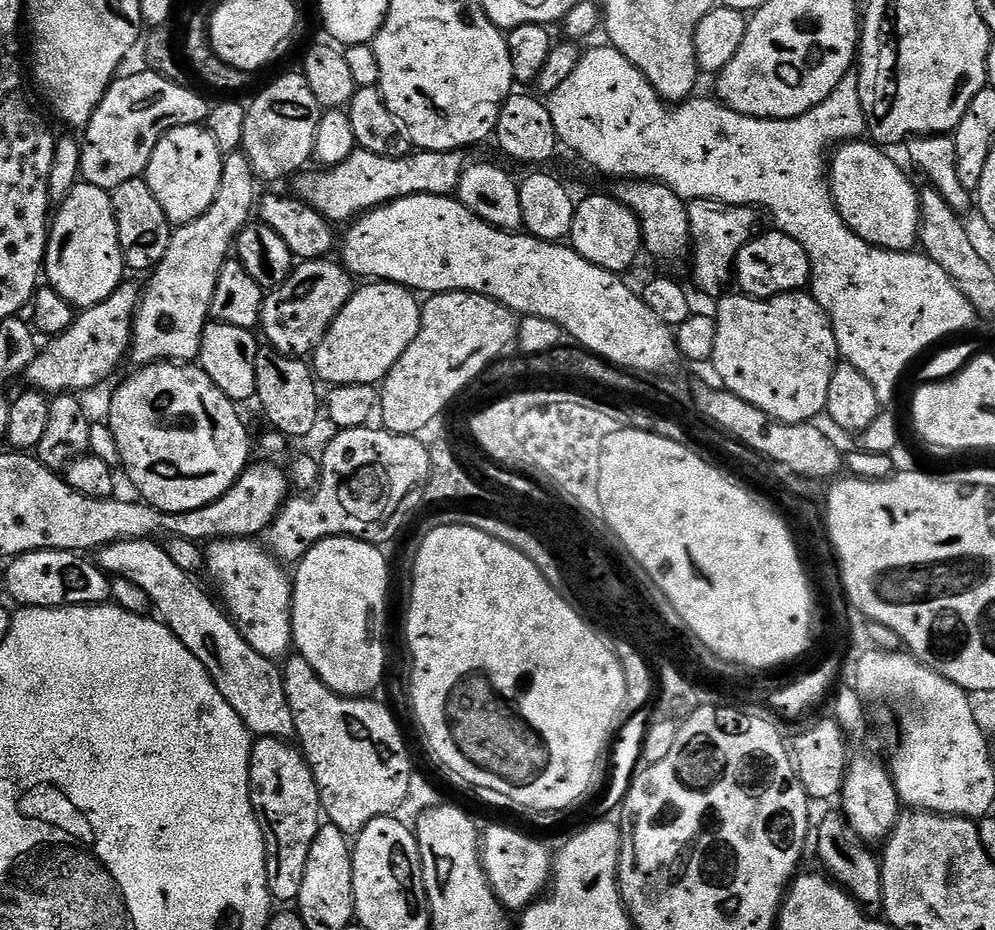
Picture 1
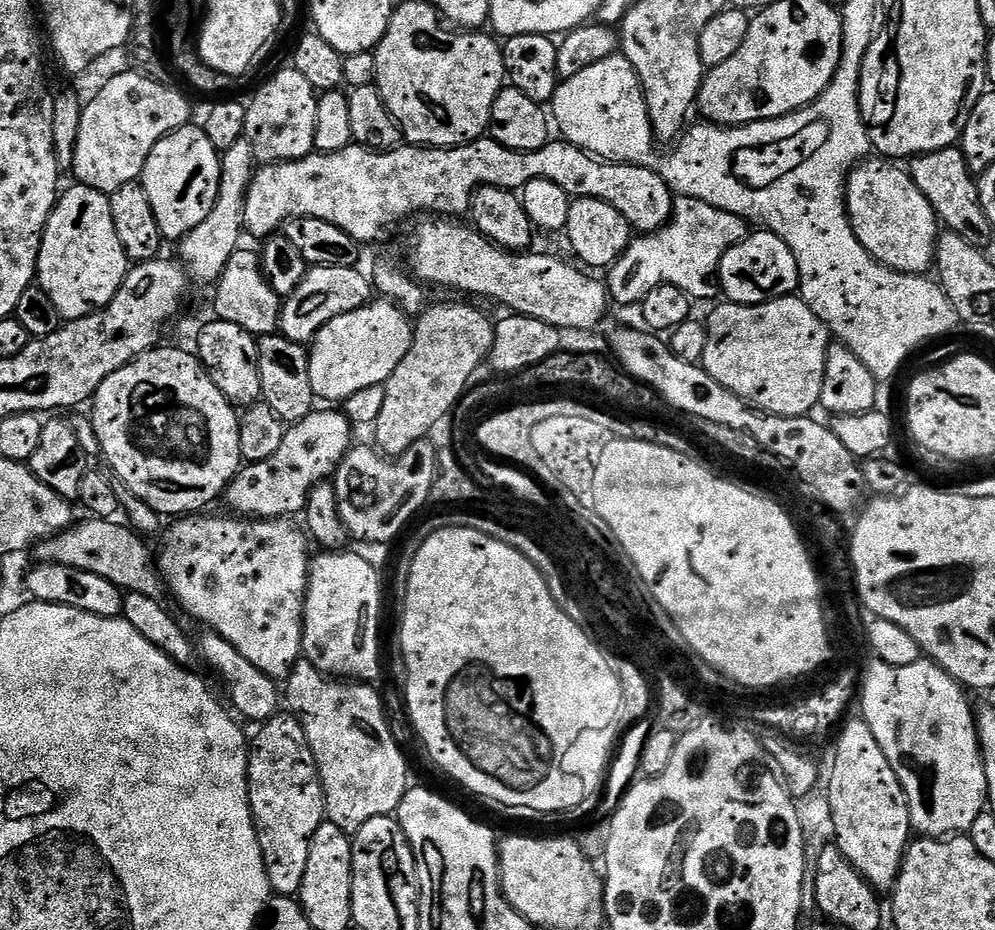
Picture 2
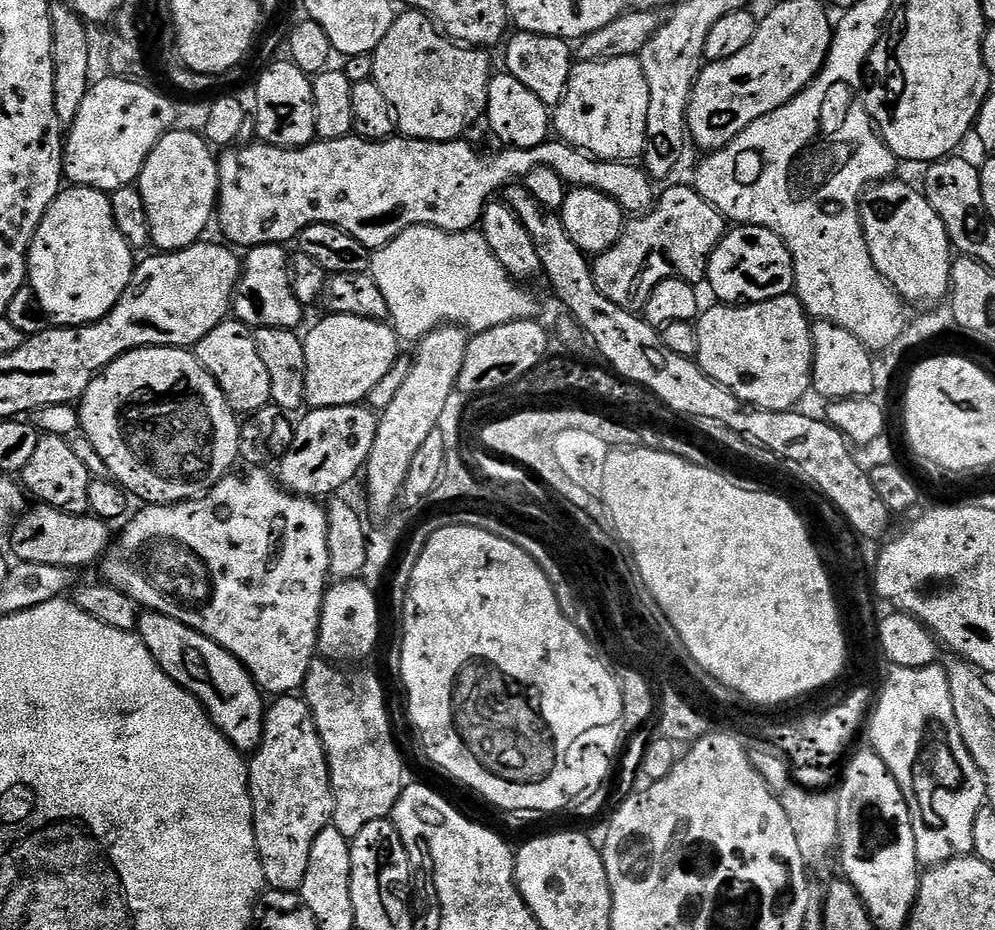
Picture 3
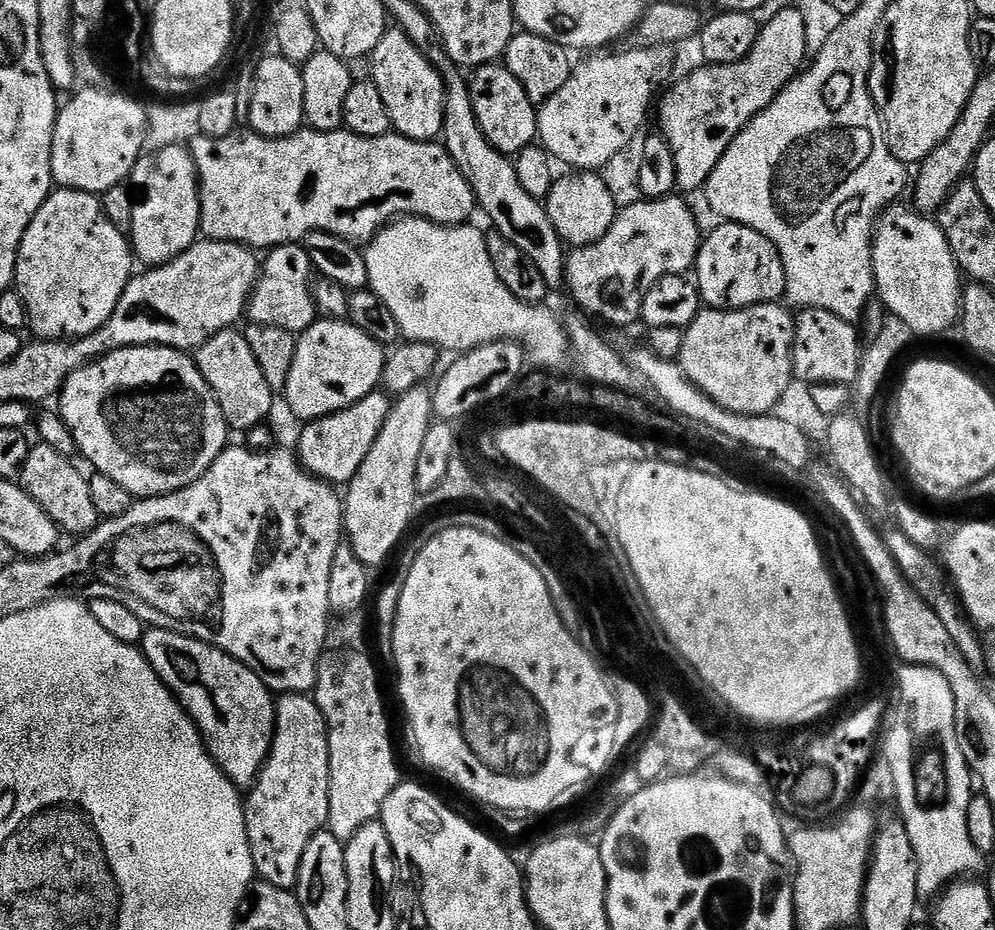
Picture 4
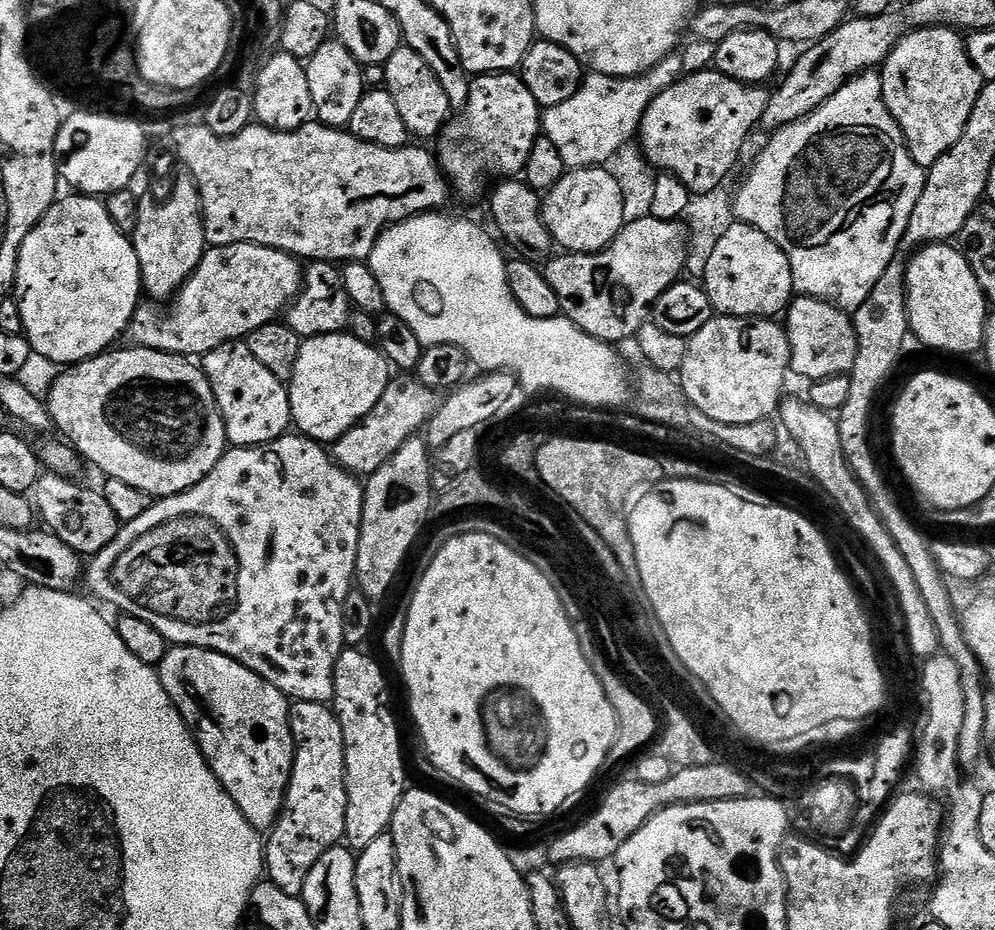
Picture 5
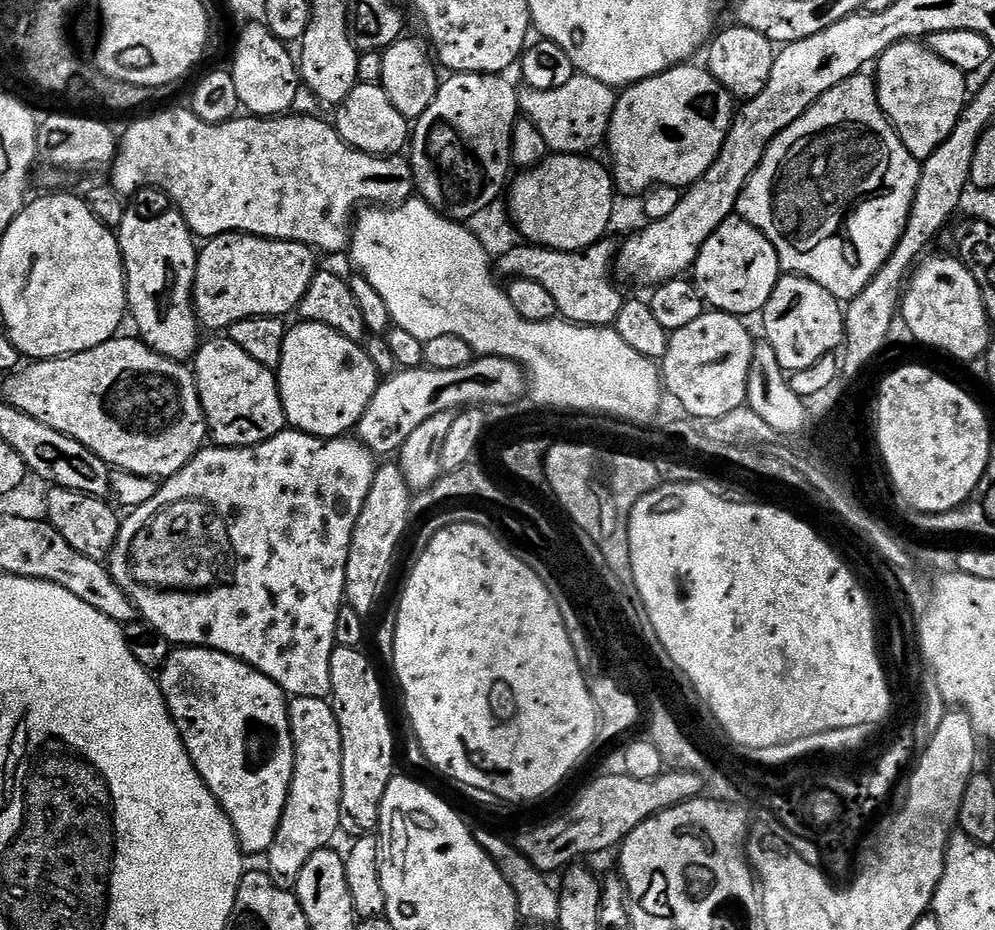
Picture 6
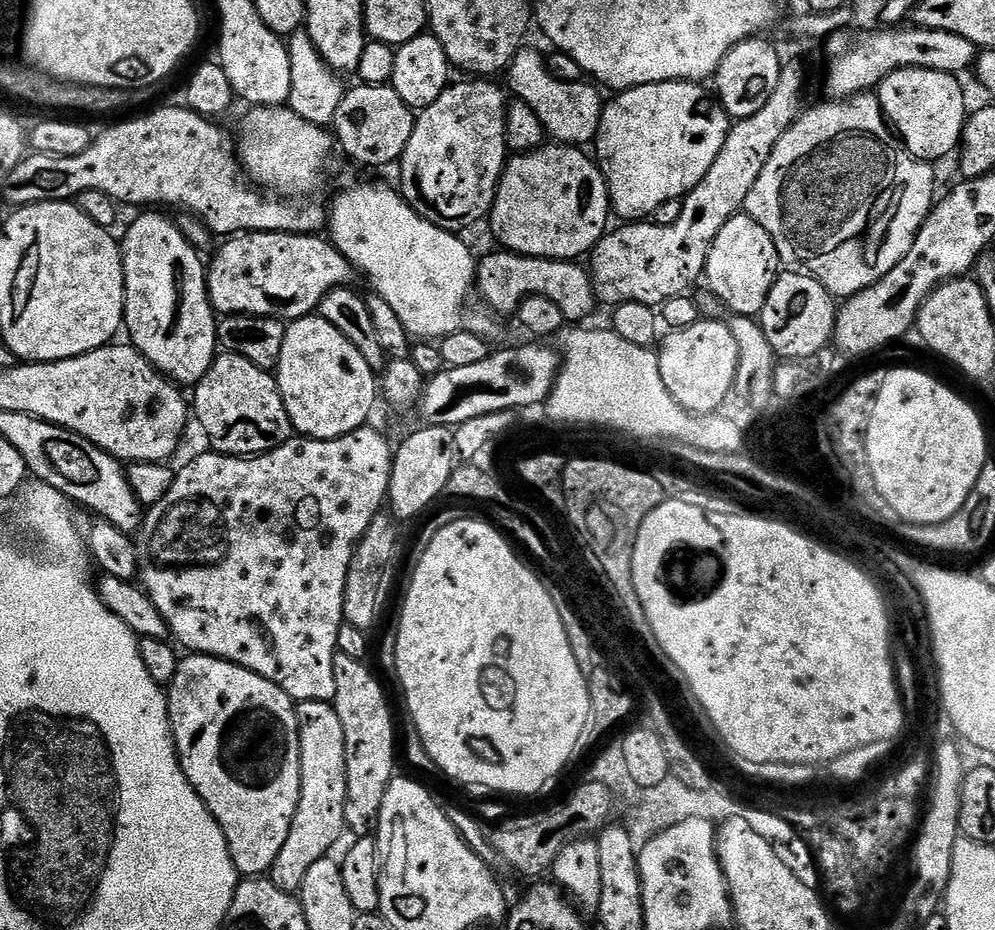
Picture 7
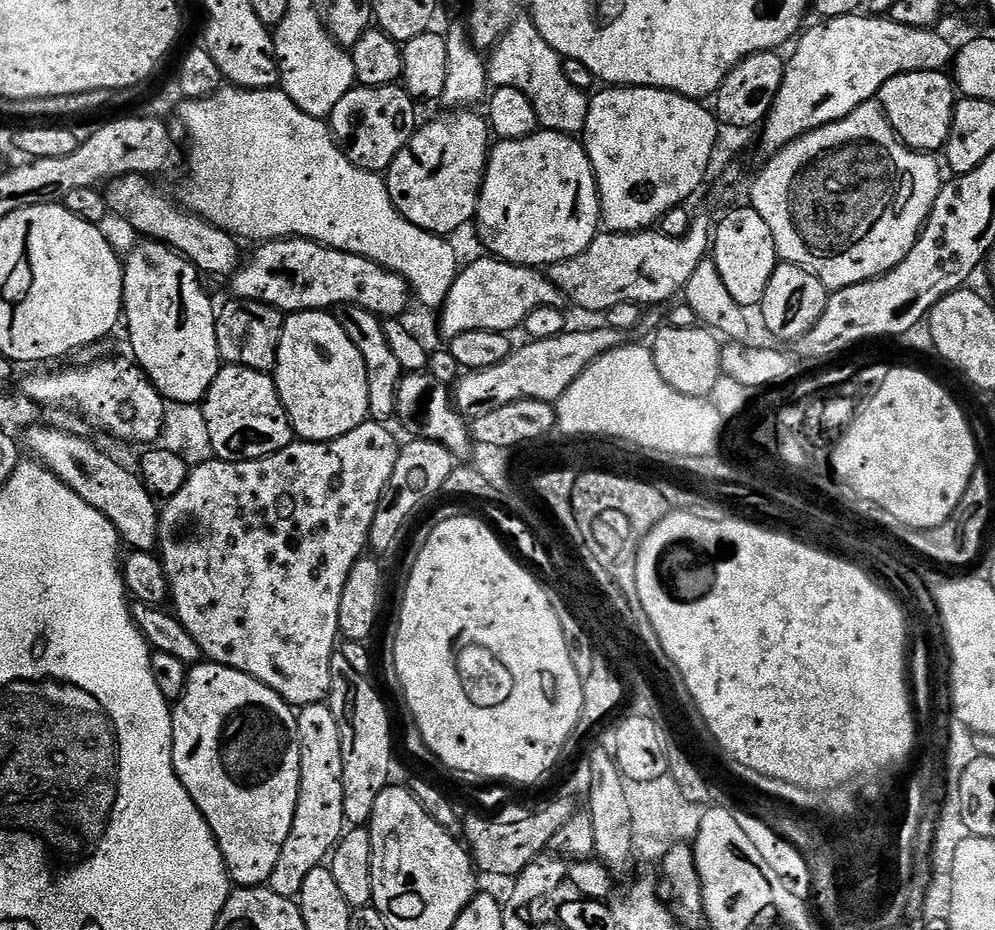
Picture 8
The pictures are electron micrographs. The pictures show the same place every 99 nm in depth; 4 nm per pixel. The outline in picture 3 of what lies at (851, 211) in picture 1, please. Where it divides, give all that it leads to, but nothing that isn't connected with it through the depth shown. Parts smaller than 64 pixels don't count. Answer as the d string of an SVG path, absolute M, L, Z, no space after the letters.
M896 179L881 180L860 197L860 221L864 227L866 246L878 274L886 278L901 300L932 306L943 301L940 299L949 295L952 286L952 239L923 191Z

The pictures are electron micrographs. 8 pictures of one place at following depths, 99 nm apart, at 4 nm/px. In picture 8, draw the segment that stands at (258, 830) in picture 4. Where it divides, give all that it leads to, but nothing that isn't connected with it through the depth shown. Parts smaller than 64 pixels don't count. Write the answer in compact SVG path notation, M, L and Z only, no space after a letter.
M327 703L305 704L296 717L296 740L300 743L300 793L298 806L294 810L294 826L290 826L290 838L278 854L278 866L270 874L267 887L274 894L289 898L299 897L302 882L310 870L321 867L331 857L333 848L340 842L346 831L344 818L344 775L342 774L342 734L338 734L338 722Z

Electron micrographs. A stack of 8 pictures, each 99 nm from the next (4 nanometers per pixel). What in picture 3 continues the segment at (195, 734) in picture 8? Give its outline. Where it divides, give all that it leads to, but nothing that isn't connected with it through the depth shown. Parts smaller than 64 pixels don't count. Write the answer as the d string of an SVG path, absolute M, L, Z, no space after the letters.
M141 611L136 617L134 632L141 645L148 649L148 655L154 658L157 669L163 672L175 687L185 688L189 696L196 697L196 702L208 711L208 717L216 723L220 733L242 754L255 753L260 739L264 737L266 696L262 689L256 685L251 674L244 669L244 664L238 662L238 658L234 658L225 648L218 646L210 638L182 626L174 618L166 618L166 614Z

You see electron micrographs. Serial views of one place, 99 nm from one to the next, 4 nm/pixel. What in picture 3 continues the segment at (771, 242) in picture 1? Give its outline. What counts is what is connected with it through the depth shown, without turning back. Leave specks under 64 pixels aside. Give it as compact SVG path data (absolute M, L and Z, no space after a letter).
M746 224L725 231L724 237L708 260L706 284L712 287L719 303L724 306L757 304L789 295L795 289L794 262L790 250L770 230Z

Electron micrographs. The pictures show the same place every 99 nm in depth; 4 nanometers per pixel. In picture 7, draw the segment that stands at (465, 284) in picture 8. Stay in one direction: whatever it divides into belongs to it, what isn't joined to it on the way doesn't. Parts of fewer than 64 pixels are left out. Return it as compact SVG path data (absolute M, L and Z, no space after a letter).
M507 250L495 251L477 263L474 285L475 291L481 292L485 302L493 308L493 313L515 313L516 307L531 296L550 298L550 302L555 302L562 309L564 319L568 322L584 322L584 319L598 308L591 275L585 269L583 272L579 263L520 256L517 252Z

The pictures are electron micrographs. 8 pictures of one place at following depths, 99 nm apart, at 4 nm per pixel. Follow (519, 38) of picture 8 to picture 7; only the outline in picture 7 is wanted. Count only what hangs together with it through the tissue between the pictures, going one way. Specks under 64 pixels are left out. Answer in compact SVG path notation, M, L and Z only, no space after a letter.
M521 47L506 69L506 77L508 76L513 90L516 91L515 99L526 102L526 106L530 106L534 114L538 114L538 122L542 122L545 133L551 139L552 136L556 139L553 141L564 146L591 145L595 141L596 132L600 128L600 119L604 113L605 101L600 100L601 89L592 82L571 84L555 80L548 75L545 57L543 55L540 57L534 49L528 47Z

